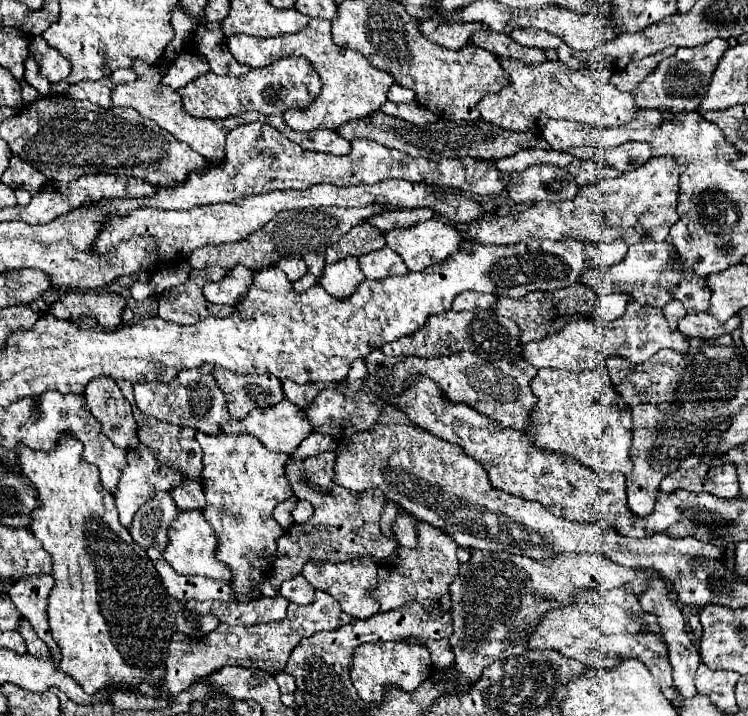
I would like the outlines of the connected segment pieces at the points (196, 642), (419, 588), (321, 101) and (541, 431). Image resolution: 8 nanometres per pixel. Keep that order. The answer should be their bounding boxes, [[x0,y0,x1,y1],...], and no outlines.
[[136,592,352,696],[372,518,460,612],[228,18,394,132],[526,366,632,474]]

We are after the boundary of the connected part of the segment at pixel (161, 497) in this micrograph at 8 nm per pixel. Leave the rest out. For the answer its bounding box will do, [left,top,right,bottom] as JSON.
[130,492,178,550]

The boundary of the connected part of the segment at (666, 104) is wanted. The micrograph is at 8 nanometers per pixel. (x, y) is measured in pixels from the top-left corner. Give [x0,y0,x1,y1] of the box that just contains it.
[634,40,728,112]

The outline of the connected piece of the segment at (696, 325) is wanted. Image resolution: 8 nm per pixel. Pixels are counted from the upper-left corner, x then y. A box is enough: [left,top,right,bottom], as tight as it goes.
[678,312,732,340]

